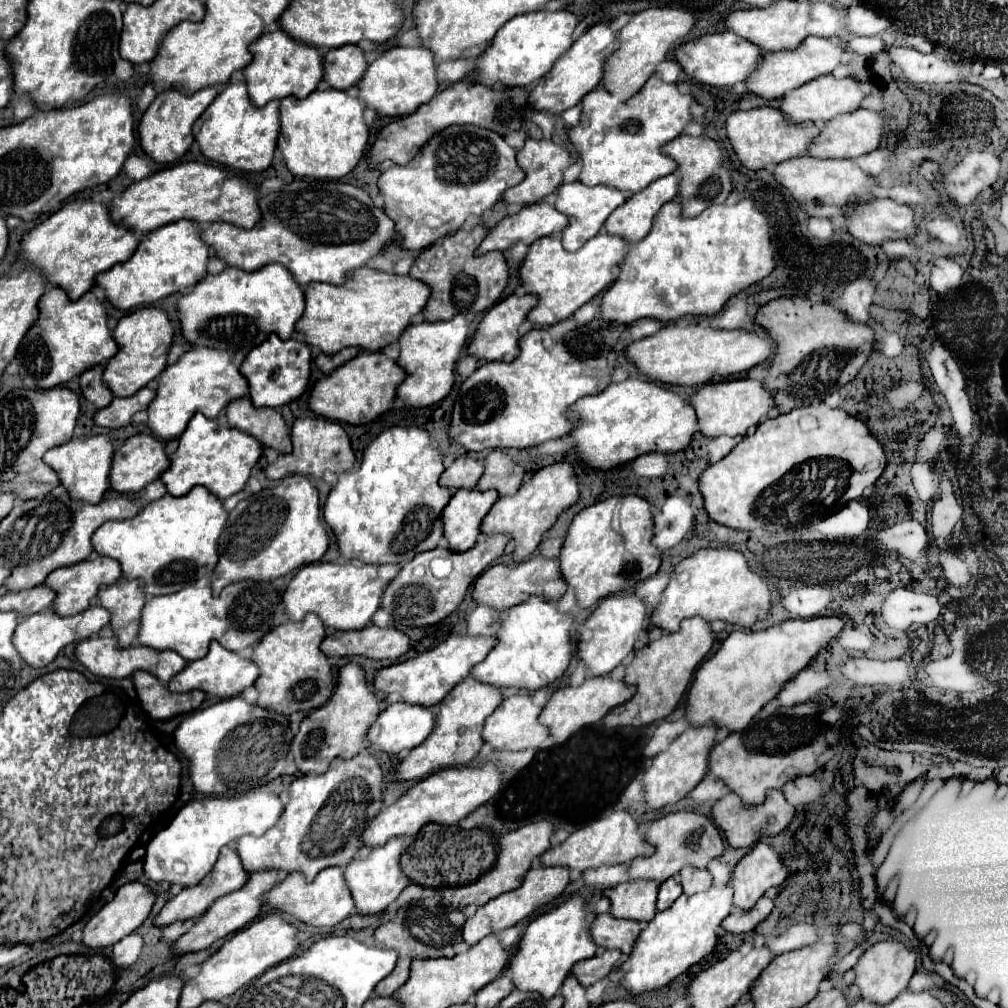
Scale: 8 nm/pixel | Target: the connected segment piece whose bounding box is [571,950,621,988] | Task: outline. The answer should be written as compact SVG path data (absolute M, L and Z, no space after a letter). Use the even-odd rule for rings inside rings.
M603 950L603 952L595 954L589 960L577 962L573 966L571 974L575 974L577 980L581 980L581 984L587 988L587 986L595 984L597 980L609 976L613 966L619 962L619 958L621 958L621 952L617 952L617 950Z

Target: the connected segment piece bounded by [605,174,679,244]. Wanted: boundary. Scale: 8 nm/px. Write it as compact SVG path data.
M669 174L665 178L655 180L639 194L629 196L625 204L617 208L617 212L613 212L609 220L605 220L605 232L613 236L621 236L629 244L639 242L651 230L657 210L665 202L677 196L677 184L679 184L679 178L675 174Z

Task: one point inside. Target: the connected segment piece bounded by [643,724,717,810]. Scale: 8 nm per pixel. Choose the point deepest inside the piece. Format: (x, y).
(673, 774)

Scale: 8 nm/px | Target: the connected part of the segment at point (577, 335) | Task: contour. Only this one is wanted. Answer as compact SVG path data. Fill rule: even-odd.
M601 318L591 324L565 320L521 336L517 360L487 362L461 384L449 436L475 452L497 448L519 450L565 436L571 430L565 418L567 408L583 396L605 390L611 382L613 366L607 358L611 346L603 342L607 326L609 322Z

